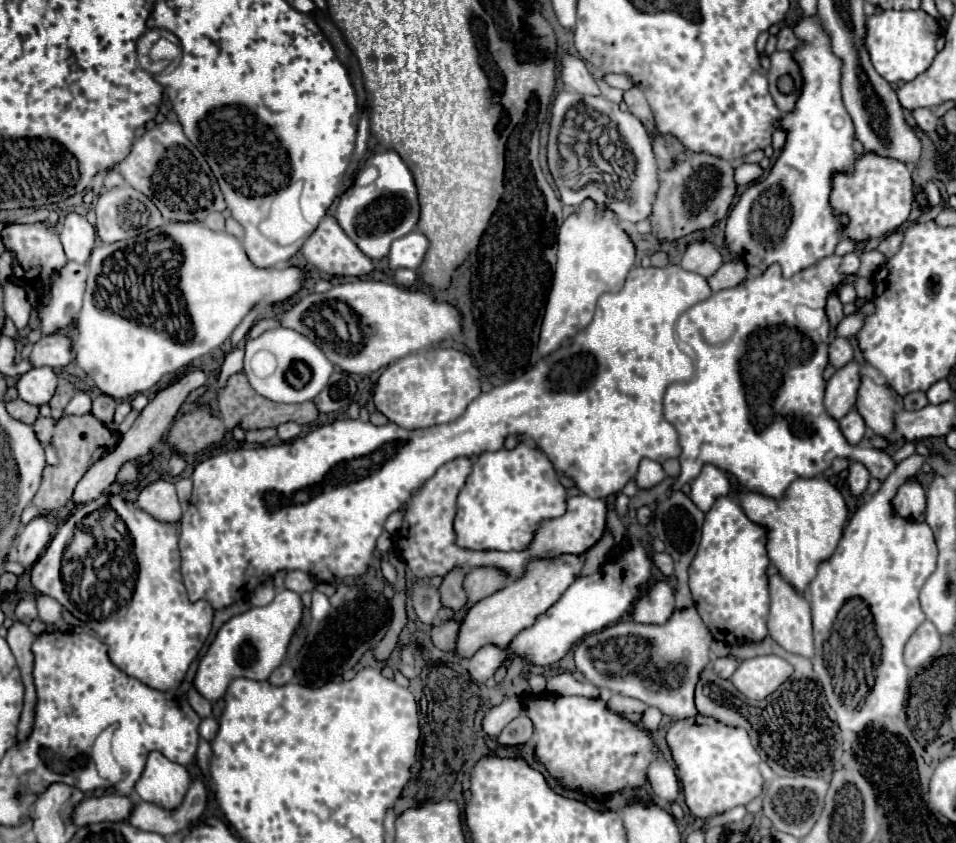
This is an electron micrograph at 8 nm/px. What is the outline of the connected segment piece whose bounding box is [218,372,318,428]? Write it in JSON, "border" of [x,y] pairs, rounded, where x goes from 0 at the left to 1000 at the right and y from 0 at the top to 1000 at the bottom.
{"border":[[[245,444],[241,446],[236,460],[230,465],[228,470],[228,486],[230,486],[230,498],[234,508],[245,508],[245,505],[255,505],[259,508],[262,498],[264,505],[262,508],[282,508],[282,505],[291,505],[295,501],[310,501],[310,503],[324,503],[333,496],[331,491],[331,482],[328,477],[316,477],[316,479],[287,479],[285,474],[278,474],[274,470],[270,470],[266,465],[266,460],[262,460],[262,453],[257,451],[257,446]]]}

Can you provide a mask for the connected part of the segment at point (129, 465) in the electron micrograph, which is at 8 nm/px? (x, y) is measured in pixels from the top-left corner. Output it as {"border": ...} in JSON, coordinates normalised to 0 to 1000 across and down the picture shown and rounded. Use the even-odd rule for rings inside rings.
{"border":[[[132,548],[123,562],[123,572],[140,572],[142,569],[142,548]]]}

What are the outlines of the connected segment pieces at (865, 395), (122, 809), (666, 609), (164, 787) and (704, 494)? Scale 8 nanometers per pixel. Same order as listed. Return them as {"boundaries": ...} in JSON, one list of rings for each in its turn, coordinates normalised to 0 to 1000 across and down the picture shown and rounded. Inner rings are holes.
{"boundaries":[[[[902,446],[895,486],[900,489],[906,505],[914,515],[927,520],[931,527],[935,524],[935,520],[933,520],[937,515],[935,493],[939,486],[937,486],[937,472],[931,465],[931,460],[918,458],[908,446]]],[[[111,942],[107,947],[90,947],[86,949],[75,973],[79,980],[90,980],[98,975],[128,975],[136,970],[136,963],[140,961],[140,947],[128,944],[128,942]]],[[[684,690],[665,712],[661,735],[669,740],[695,740],[705,726],[705,702],[697,690]]],[[[157,892],[153,911],[140,937],[146,949],[161,951],[172,958],[184,958],[201,930],[195,909],[176,902],[167,892]]],[[[741,550],[734,555],[732,565],[724,572],[722,593],[726,593],[726,598],[730,603],[734,603],[734,607],[741,607],[745,603],[747,593],[751,588],[759,588],[759,586],[764,586],[764,569],[762,569],[759,560]]]]}

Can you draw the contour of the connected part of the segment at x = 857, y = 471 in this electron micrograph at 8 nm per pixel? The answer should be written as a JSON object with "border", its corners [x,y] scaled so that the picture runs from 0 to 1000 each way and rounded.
{"border":[[[891,548],[887,555],[887,577],[889,577],[891,586],[893,588],[902,586],[908,579],[908,572],[910,572],[910,562],[908,562],[906,553],[900,548]]]}

